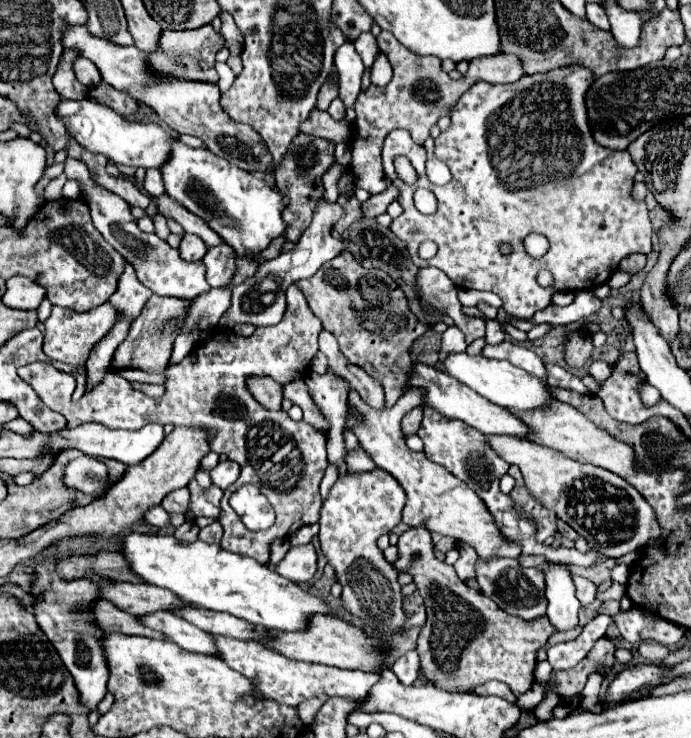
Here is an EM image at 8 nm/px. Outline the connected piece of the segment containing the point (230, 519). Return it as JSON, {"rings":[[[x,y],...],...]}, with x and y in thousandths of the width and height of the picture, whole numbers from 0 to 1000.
{"rings":[[[339,656],[324,664],[324,675],[321,675],[321,683],[318,683],[318,686],[321,686],[321,705],[318,705],[318,710],[324,713],[324,726],[321,726],[318,740],[321,740],[324,745],[330,745],[330,748],[342,748],[342,751],[356,753],[359,726],[365,726],[368,721],[359,718],[359,715],[350,710],[347,699],[333,688],[330,675],[333,675],[336,667],[339,667]]]}

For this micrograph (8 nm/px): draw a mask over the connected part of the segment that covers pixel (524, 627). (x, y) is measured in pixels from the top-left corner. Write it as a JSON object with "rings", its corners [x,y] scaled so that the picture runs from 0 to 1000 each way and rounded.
{"rings":[[[590,715],[579,724],[576,732],[576,762],[570,770],[576,775],[593,775],[605,794],[608,808],[616,818],[616,846],[605,862],[605,889],[608,889],[608,911],[637,935],[645,938],[683,938],[686,930],[695,930],[709,921],[724,921],[738,930],[741,940],[753,946],[773,927],[773,905],[776,905],[776,883],[790,873],[790,867],[805,856],[790,835],[776,840],[755,840],[750,835],[738,835],[724,827],[706,808],[695,799],[674,794],[657,775],[654,767],[634,762],[625,743],[625,729],[616,715]]]}

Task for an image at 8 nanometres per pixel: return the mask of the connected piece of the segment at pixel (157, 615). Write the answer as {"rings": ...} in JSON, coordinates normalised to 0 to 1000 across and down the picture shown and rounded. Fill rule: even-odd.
{"rings":[[[220,829],[217,835],[200,835],[200,840],[203,846],[237,859],[243,867],[249,867],[266,881],[289,886],[313,886],[307,859],[252,835],[249,829]]]}

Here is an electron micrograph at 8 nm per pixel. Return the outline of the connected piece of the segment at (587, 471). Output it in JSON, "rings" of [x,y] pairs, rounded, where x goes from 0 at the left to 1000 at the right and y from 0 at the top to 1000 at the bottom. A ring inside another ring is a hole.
{"rings":[[[703,591],[709,607],[735,629],[747,629],[758,645],[758,659],[776,680],[790,691],[805,694],[822,713],[828,713],[860,745],[880,756],[897,756],[909,748],[932,743],[941,732],[949,732],[958,721],[949,694],[926,672],[915,656],[900,645],[874,634],[842,629],[750,591]],[[848,648],[848,664],[845,664]]]}

